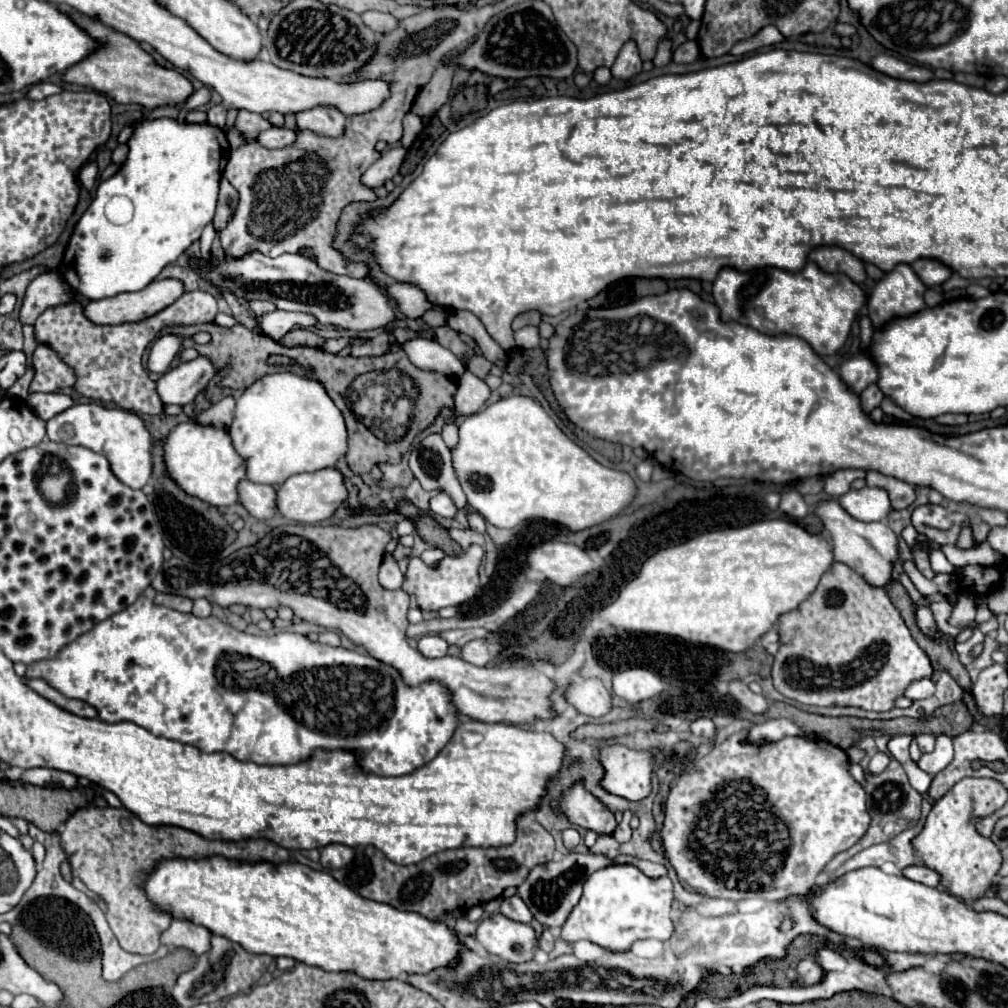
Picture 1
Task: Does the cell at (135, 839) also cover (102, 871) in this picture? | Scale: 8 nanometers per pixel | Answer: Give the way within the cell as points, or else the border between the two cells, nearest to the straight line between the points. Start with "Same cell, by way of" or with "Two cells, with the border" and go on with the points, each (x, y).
Same cell, by way of (112, 863)

